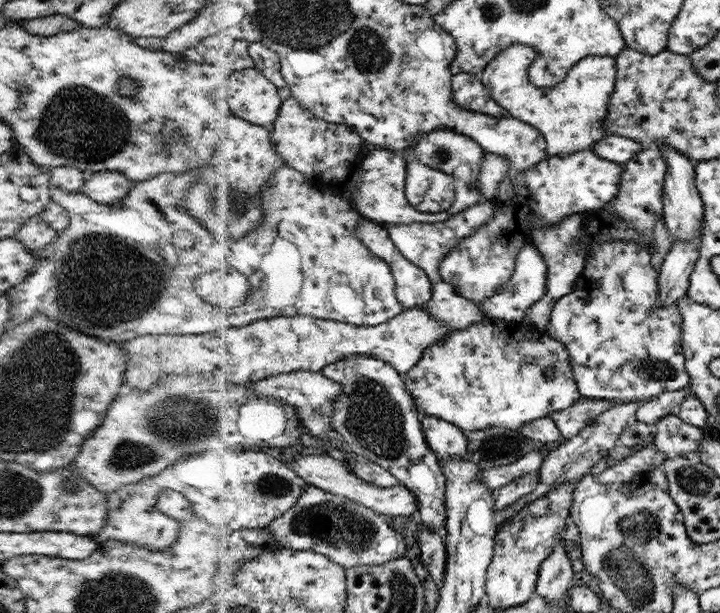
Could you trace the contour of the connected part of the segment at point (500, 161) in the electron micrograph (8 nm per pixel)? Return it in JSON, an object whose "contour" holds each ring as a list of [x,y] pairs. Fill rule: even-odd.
{"contour":[[[485,152],[485,159],[481,164],[480,189],[485,200],[494,200],[499,194],[500,183],[506,178],[510,170],[510,160],[498,154]]]}

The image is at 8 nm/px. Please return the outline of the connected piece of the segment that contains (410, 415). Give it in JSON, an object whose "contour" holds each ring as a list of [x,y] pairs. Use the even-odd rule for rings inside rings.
{"contour":[[[356,356],[347,357],[343,361],[338,363],[331,364],[327,367],[323,374],[332,378],[332,380],[337,381],[340,385],[344,386],[345,389],[345,397],[342,399],[342,403],[339,406],[339,409],[334,413],[334,428],[336,431],[340,433],[345,441],[349,444],[351,450],[357,453],[360,459],[372,460],[382,466],[387,468],[390,472],[394,473],[398,479],[401,480],[402,484],[410,487],[416,495],[418,495],[418,499],[420,499],[420,512],[419,512],[419,520],[420,524],[424,524],[428,526],[430,530],[442,530],[442,528],[446,529],[446,524],[449,523],[450,513],[448,508],[448,499],[447,499],[447,473],[444,473],[442,470],[443,463],[438,457],[438,453],[434,451],[432,447],[430,447],[429,436],[426,435],[425,424],[420,420],[420,411],[418,412],[418,403],[417,400],[414,399],[414,395],[410,393],[406,380],[402,380],[402,373],[400,373],[396,368],[394,368],[393,364],[382,360],[380,357],[370,358],[370,360],[366,360],[366,358],[357,358]]]}

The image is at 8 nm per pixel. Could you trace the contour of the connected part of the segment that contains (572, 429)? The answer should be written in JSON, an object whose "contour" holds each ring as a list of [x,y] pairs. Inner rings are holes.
{"contour":[[[582,398],[573,404],[572,407],[561,411],[552,412],[548,417],[556,423],[562,439],[569,439],[576,436],[582,428],[592,424],[600,414],[610,410],[615,403],[611,399],[588,399]]]}

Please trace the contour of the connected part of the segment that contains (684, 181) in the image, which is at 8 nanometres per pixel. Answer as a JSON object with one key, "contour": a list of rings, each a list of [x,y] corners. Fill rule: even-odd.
{"contour":[[[668,145],[658,146],[661,155],[665,157],[666,161],[666,178],[665,178],[665,190],[664,190],[664,223],[675,239],[675,242],[691,242],[693,238],[699,234],[698,227],[702,224],[704,207],[700,193],[694,183],[694,164],[690,157],[682,154],[680,151]]]}

